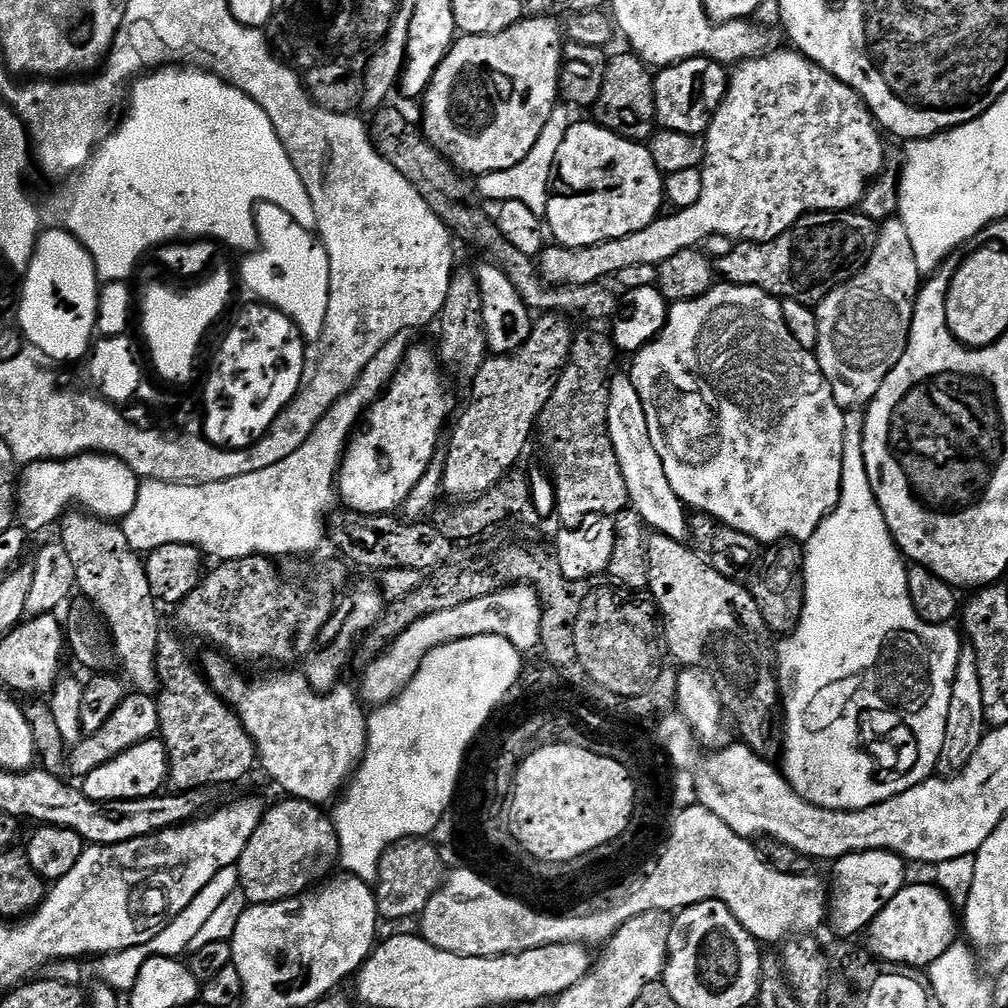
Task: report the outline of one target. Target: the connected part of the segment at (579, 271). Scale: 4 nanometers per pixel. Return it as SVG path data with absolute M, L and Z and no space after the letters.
M789 50L789 52L765 51L753 60L743 60L741 64L735 65L728 81L728 92L724 95L723 102L718 106L718 110L712 115L710 126L703 133L705 140L704 161L699 169L702 176L702 194L689 208L681 208L674 215L661 215L655 220L649 228L638 230L634 234L626 234L626 238L618 238L610 242L595 244L589 248L561 248L559 246L545 247L544 251L538 257L538 267L540 275L555 286L558 284L599 284L615 277L617 272L625 270L626 267L638 267L640 264L655 264L657 266L664 264L674 254L687 248L696 248L700 246L706 238L712 234L722 234L735 242L763 242L773 240L781 236L786 230L790 230L792 224L800 221L802 216L807 216L810 212L847 212L855 209L863 201L870 185L877 179L876 175L884 168L884 140L881 129L872 114L864 104L864 99L846 82L834 78L824 68L820 68L813 60L805 58L801 52Z

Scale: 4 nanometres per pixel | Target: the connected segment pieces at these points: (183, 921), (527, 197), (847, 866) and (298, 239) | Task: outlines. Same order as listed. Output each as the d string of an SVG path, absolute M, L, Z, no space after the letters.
M235 867L224 868L218 874L214 874L214 878L210 878L210 886L206 886L206 890L202 890L202 894L198 894L198 898L194 898L194 902L190 902L190 906L186 906L186 910L182 910L182 914L178 914L168 925L162 930L162 934L158 934L158 938L154 938L150 942L146 942L142 946L134 946L130 950L119 953L115 957L116 965L112 968L112 976L114 988L117 993L128 994L132 991L132 983L136 981L136 973L138 969L145 964L151 956L171 956L180 958L187 953L187 943L190 942L194 934L198 933L209 917L213 916L214 910L227 897L230 892L238 888L240 882L239 871Z
M557 106L550 114L538 142L534 142L534 150L518 162L518 166L510 166L510 170L501 172L491 172L479 177L480 196L484 200L496 200L500 204L505 204L513 200L522 202L529 210L534 210L534 214L546 217L546 206L548 205L548 194L552 182L552 167L554 158L558 158L558 146L562 146L562 138L566 138L566 130L574 123L573 117L568 117L569 109L564 106Z
M870 849L867 852L848 853L831 865L833 884L830 884L828 893L828 915L826 917L827 927L832 927L836 936L856 936L865 931L868 925L878 918L878 914L896 897L906 883L904 877L904 866L906 860L897 852L886 849Z
M273 203L258 204L254 209L258 246L274 250L276 286L266 290L272 307L287 314L307 343L319 343L329 309L329 255L311 229L304 228Z

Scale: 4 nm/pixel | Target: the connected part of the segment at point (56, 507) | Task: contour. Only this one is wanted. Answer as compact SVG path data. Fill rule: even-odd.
M84 453L68 460L39 460L25 465L17 477L16 522L28 534L34 534L50 525L53 527L73 506L82 507L89 515L109 522L123 520L134 508L140 485L141 481L136 472L126 466L117 456L108 456L104 453Z

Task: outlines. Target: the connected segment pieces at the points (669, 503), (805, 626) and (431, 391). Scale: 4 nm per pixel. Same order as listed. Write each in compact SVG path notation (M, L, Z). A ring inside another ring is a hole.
M613 375L608 381L608 429L610 442L614 442L614 454L618 454L618 466L622 466L622 478L626 478L631 507L653 533L687 541L690 518L686 505L680 501L678 494L674 494L674 490L670 490L666 470L662 470L662 458L658 458L658 450L654 450L654 442L650 442L646 410L642 410L642 398L638 398L638 390L634 390L631 375Z
M852 410L844 417L844 449L842 450L844 469L840 486L840 500L836 509L822 521L818 530L803 545L804 550L804 605L800 621L791 634L774 648L774 660L778 665L778 683L786 693L786 703L782 708L782 724L784 720L784 764L782 771L795 792L817 804L820 808L829 808L839 812L853 812L866 806L874 806L878 802L886 802L906 790L921 784L937 771L936 763L942 751L943 735L946 732L947 714L950 709L951 688L955 682L955 674L959 666L959 654L962 647L962 636L955 632L952 624L928 624L914 610L908 593L908 569L900 547L894 542L890 530L886 526L886 518L876 505L874 490L870 486L870 474L866 474L866 458L864 457L864 418L859 411Z
M409 347L400 369L393 374L380 399L367 409L362 427L344 450L338 473L338 496L345 509L365 516L392 514L404 505L410 490L418 486L418 478L437 459L440 431L452 408L443 374L433 349L431 352L428 348Z

